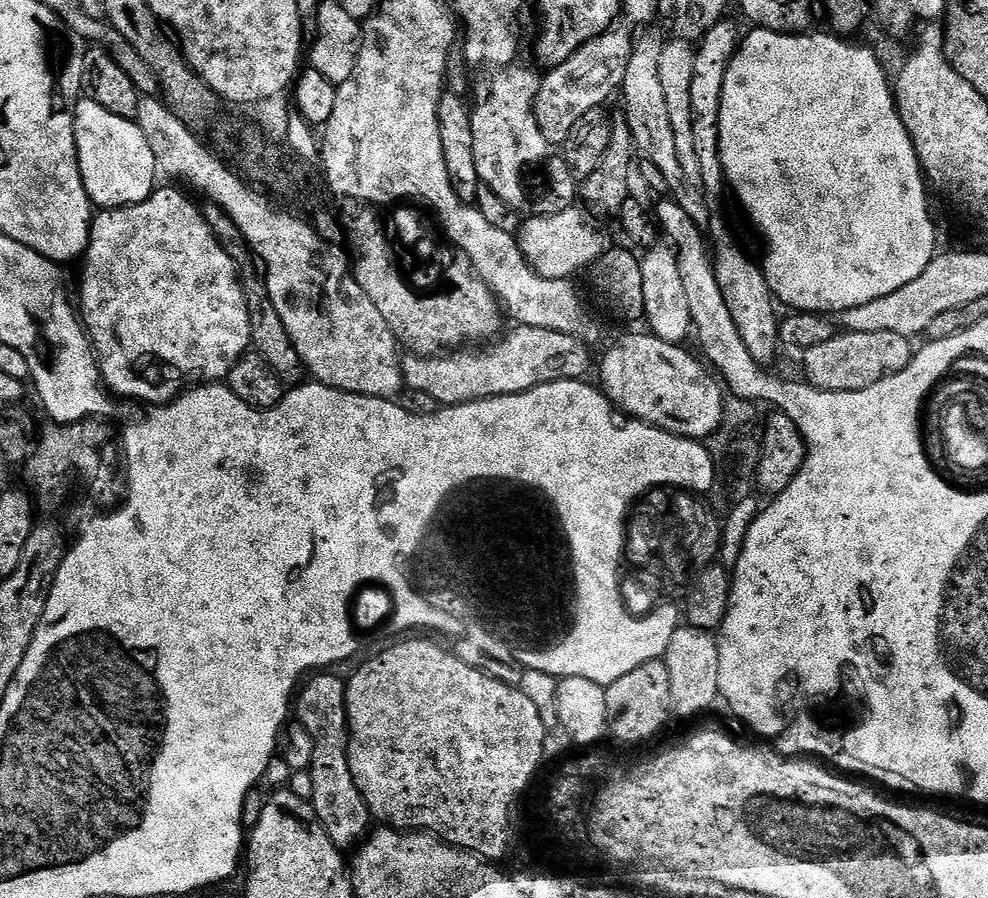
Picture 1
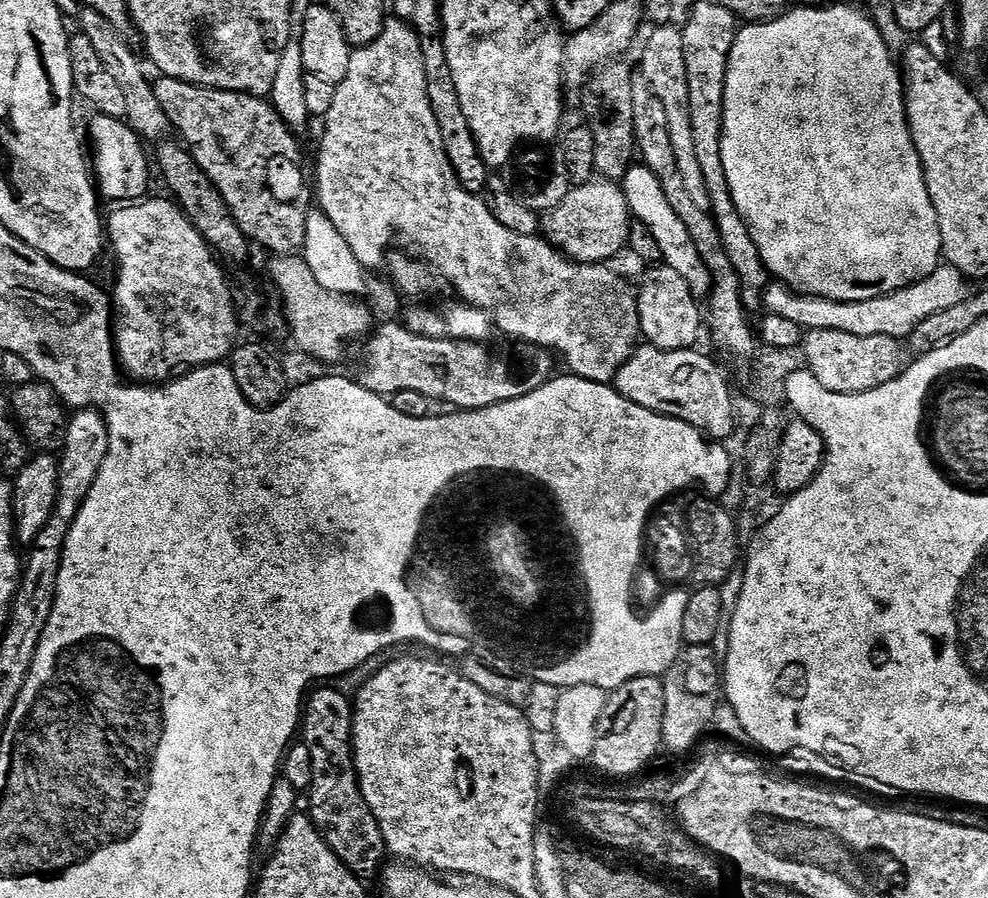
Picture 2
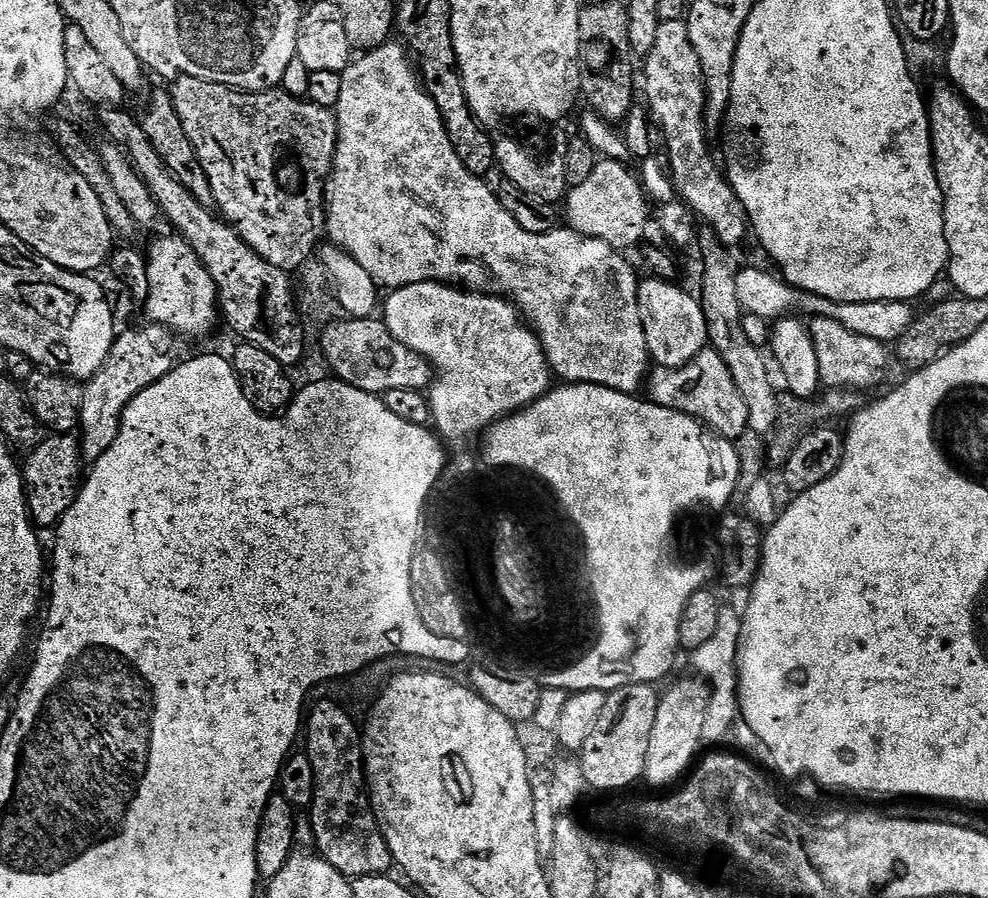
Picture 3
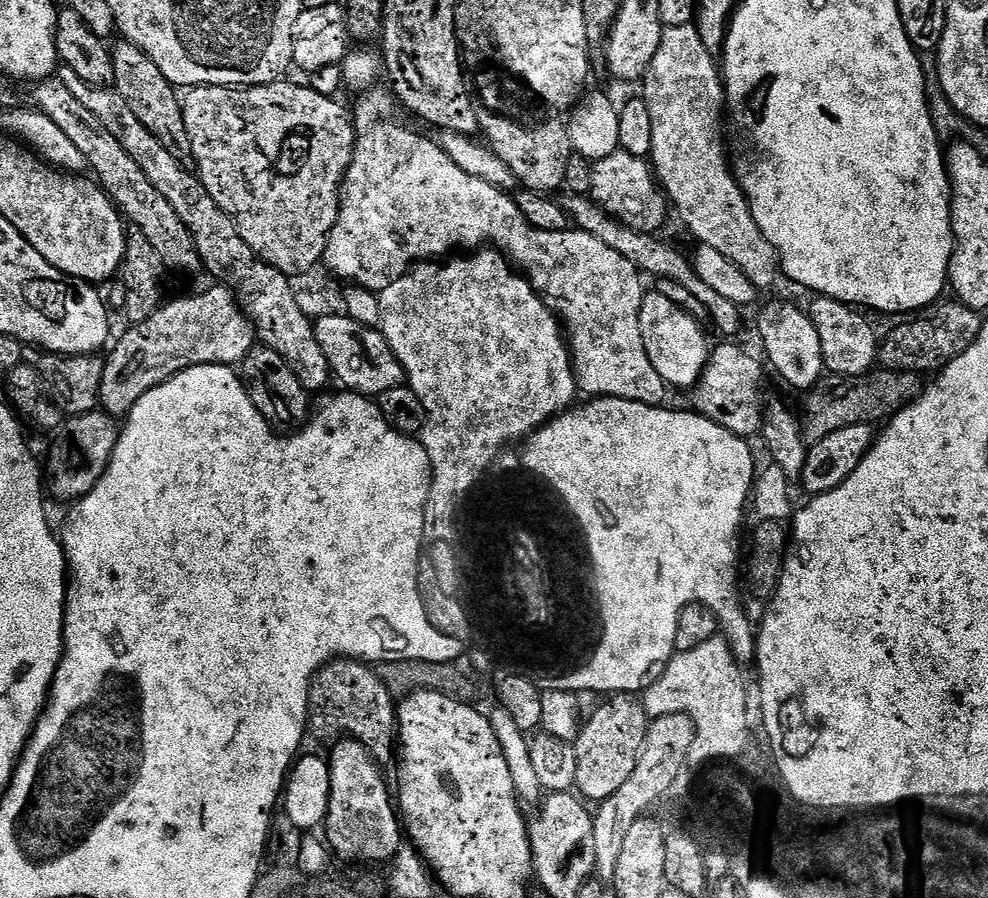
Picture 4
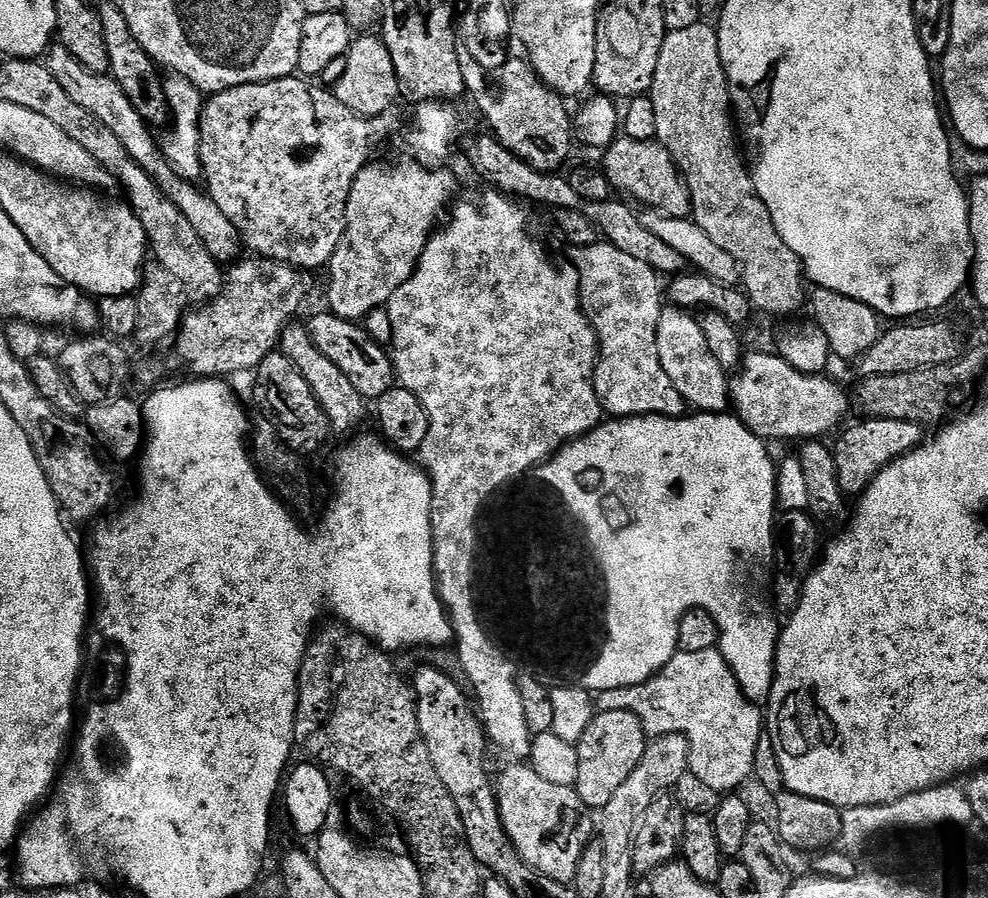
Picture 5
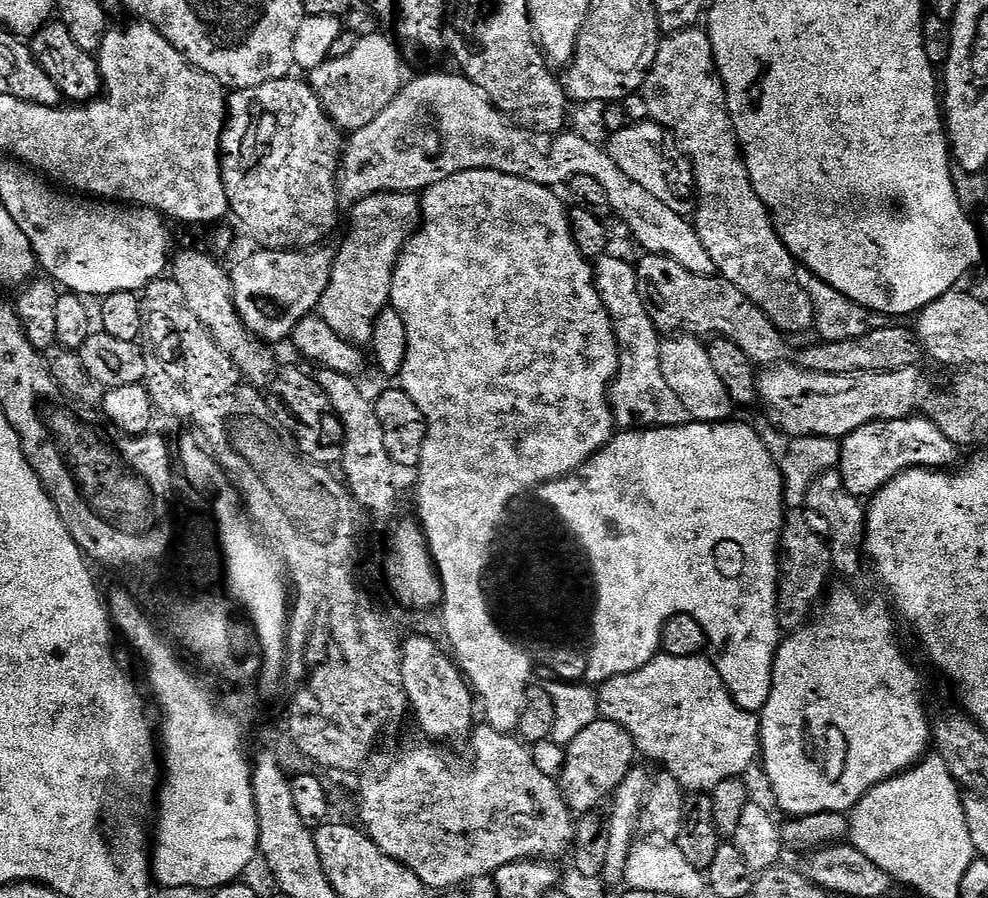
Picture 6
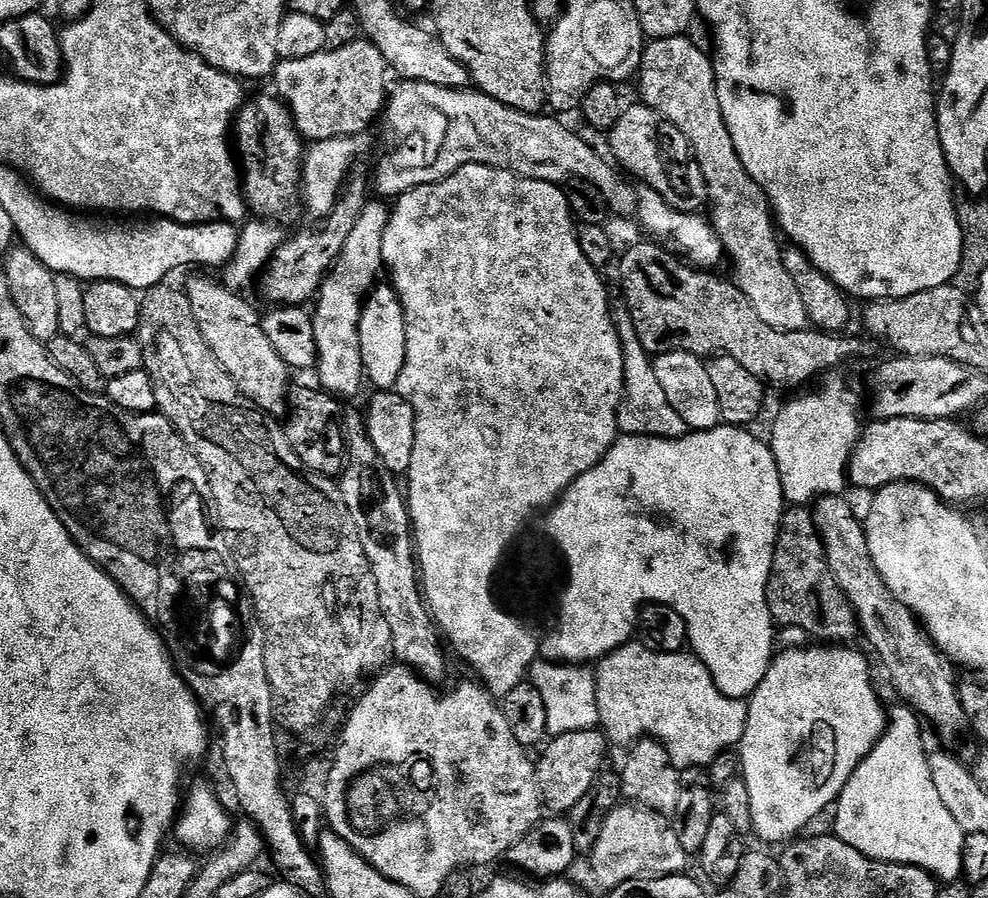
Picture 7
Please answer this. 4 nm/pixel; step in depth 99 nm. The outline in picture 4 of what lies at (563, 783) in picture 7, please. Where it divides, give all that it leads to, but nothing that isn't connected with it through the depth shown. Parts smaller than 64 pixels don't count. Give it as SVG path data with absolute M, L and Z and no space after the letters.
M616 694L592 717L583 721L580 735L574 741L577 756L575 791L587 801L610 800L634 774L638 754L648 733L650 717L643 703L632 694Z

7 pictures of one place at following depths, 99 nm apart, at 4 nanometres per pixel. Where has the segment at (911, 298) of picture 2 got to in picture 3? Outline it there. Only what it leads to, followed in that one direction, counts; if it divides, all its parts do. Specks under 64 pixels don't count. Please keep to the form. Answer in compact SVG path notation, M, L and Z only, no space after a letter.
M748 266L741 267L738 274L738 300L747 315L757 316L769 322L783 320L793 314L799 314L804 318L825 316L846 326L846 330L854 330L854 334L862 334L862 338L874 338L889 346L899 342L902 334L906 334L906 330L910 330L912 325L913 305L907 300L834 302L830 298L822 298L818 294L810 294L802 291L801 288L795 288L775 271L772 272L763 272L760 268L748 268Z

